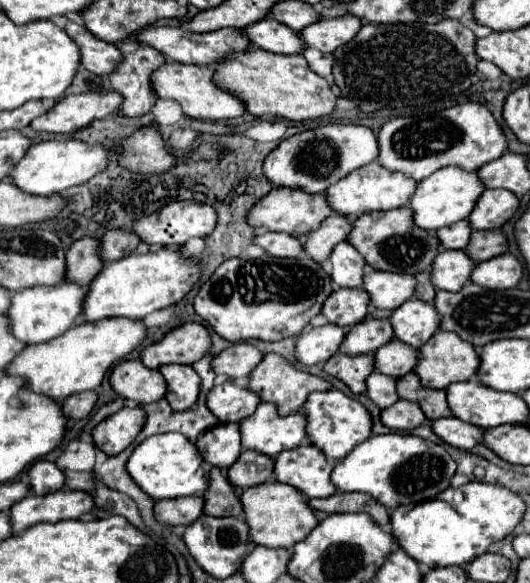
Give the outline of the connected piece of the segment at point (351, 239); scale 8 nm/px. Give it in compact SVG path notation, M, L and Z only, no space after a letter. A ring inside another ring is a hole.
M409 207L391 209L391 211L373 211L363 213L355 223L351 233L347 235L347 243L351 243L365 259L367 265L379 271L393 271L393 273L409 273L415 275L419 271L427 271L437 255L437 237L433 233L425 233L417 229L411 219Z

